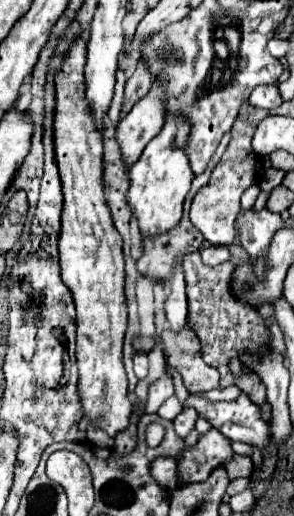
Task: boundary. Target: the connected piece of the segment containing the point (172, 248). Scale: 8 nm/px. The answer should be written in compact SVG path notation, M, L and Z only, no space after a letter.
M207 167L201 175L195 175L195 177L193 177L191 191L189 191L187 197L185 197L183 219L177 223L177 227L171 229L171 231L167 231L165 235L159 235L159 237L153 237L153 239L143 239L143 257L137 261L137 269L139 269L141 275L147 275L147 277L151 277L151 279L155 279L155 281L157 281L157 279L159 279L159 281L169 281L169 279L171 279L171 267L173 267L173 263L175 263L175 261L181 261L183 255L187 255L187 253L191 253L191 251L199 251L199 249L203 247L205 239L203 239L201 231L195 229L193 223L189 221L189 205L191 205L193 195L195 195L203 185L207 185L209 175L211 175L209 171L211 171L211 167Z

